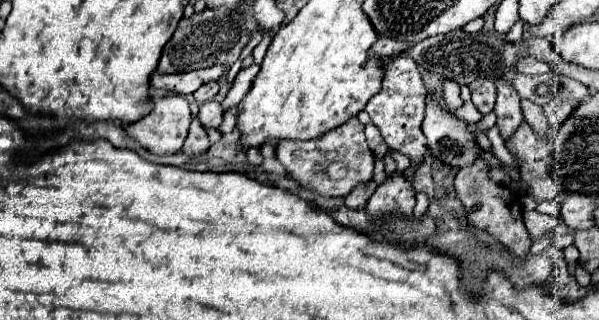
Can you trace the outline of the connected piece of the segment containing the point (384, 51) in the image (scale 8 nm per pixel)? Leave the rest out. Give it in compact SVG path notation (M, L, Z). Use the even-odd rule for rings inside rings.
M381 36L381 38L377 38L377 42L371 46L371 50L369 50L369 52L377 54L377 56L393 56L393 54L397 56L397 54L401 54L401 52L403 52L403 50L407 50L407 48L411 48L411 44Z

